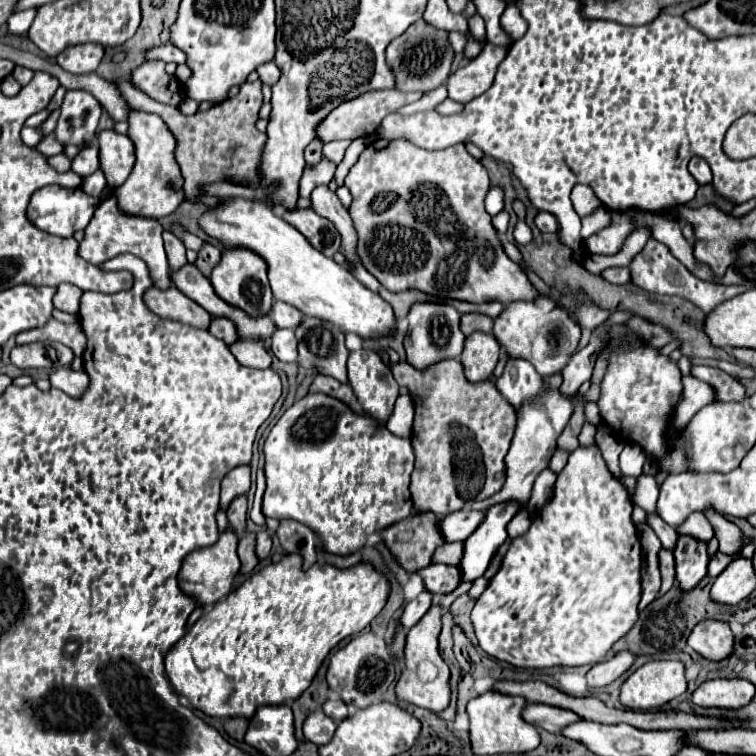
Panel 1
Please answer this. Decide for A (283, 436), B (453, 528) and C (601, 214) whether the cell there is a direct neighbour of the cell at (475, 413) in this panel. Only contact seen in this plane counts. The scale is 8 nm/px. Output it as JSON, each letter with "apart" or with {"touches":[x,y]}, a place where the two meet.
{"A":{"touches":[411,472]},"B":{"touches":[453,512]},"C":"apart"}

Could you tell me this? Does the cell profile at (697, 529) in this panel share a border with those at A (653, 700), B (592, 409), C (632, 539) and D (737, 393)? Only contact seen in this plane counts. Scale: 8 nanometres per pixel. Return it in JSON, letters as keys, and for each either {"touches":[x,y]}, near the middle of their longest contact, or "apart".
{"A":"apart","B":"apart","C":"apart","D":"apart"}

